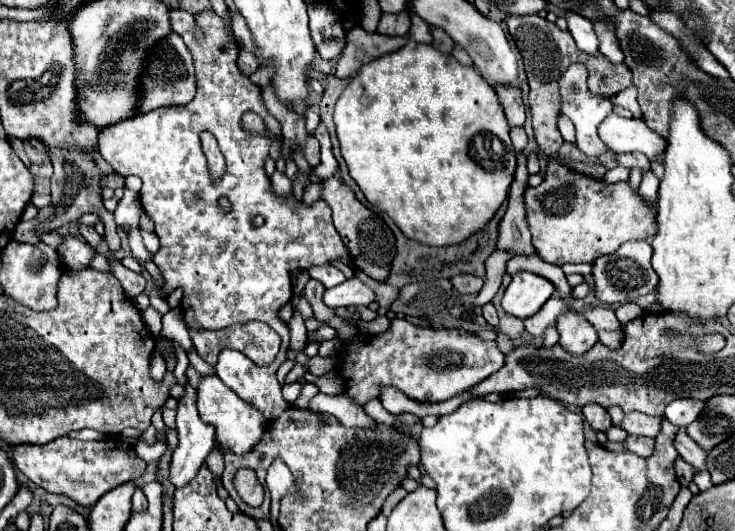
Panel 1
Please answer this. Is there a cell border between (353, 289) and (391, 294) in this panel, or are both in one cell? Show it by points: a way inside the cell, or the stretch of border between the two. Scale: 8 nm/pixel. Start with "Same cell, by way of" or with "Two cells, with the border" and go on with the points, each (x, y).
Two cells, with the border (355, 277), (359, 278), (361, 282), (364, 282), (369, 288), (372, 288), (374, 290), (374, 293), (376, 293), (376, 302)

